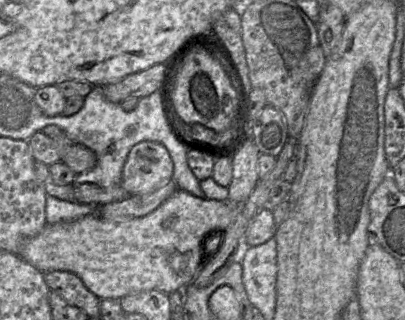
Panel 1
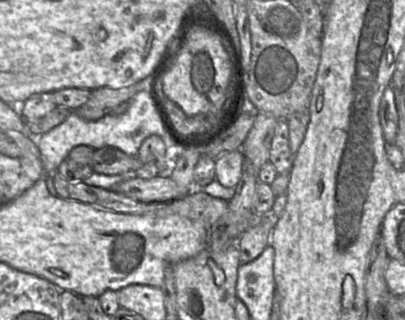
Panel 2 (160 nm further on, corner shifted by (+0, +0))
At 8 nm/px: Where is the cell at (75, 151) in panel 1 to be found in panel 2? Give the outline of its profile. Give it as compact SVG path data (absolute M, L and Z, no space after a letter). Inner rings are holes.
M105 146L94 150L91 168L96 173L115 175L135 171L142 165L137 156L129 156L118 148Z

